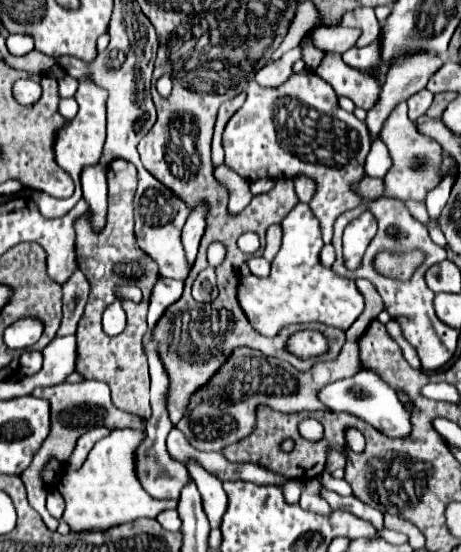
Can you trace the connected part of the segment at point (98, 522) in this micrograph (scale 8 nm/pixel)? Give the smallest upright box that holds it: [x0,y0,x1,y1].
[58,430,178,532]

